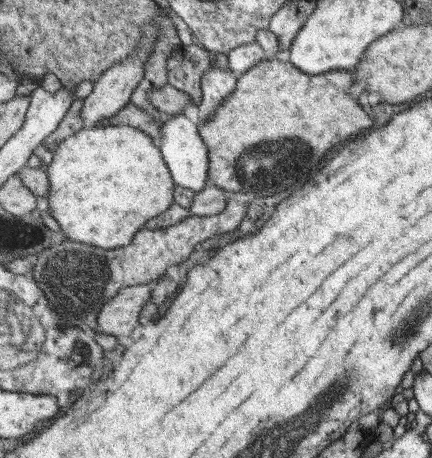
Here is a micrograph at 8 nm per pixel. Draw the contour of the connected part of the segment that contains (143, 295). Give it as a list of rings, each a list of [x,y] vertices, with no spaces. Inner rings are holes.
[[[145,283],[120,289],[97,314],[99,330],[115,338],[129,340],[140,324],[142,308],[152,300],[152,287],[152,283]]]

